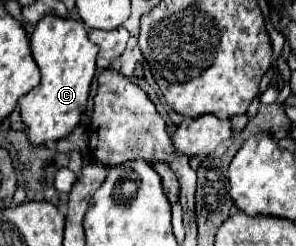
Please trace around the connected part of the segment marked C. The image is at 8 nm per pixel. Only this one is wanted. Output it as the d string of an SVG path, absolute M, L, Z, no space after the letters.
M45 16L37 22L31 36L31 54L41 70L41 82L19 100L19 110L29 142L33 146L45 146L47 142L67 138L79 124L95 76L97 46L87 38L81 20Z

